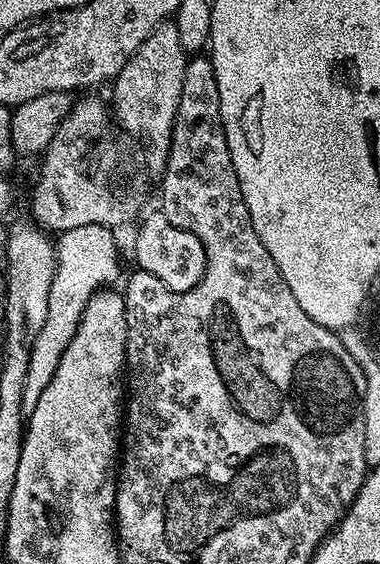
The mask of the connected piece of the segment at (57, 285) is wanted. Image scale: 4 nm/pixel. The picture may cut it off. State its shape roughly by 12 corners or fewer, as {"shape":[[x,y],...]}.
{"shape":[[79,225],[58,242],[47,319],[29,353],[34,410],[85,304],[117,270],[114,231]]}

